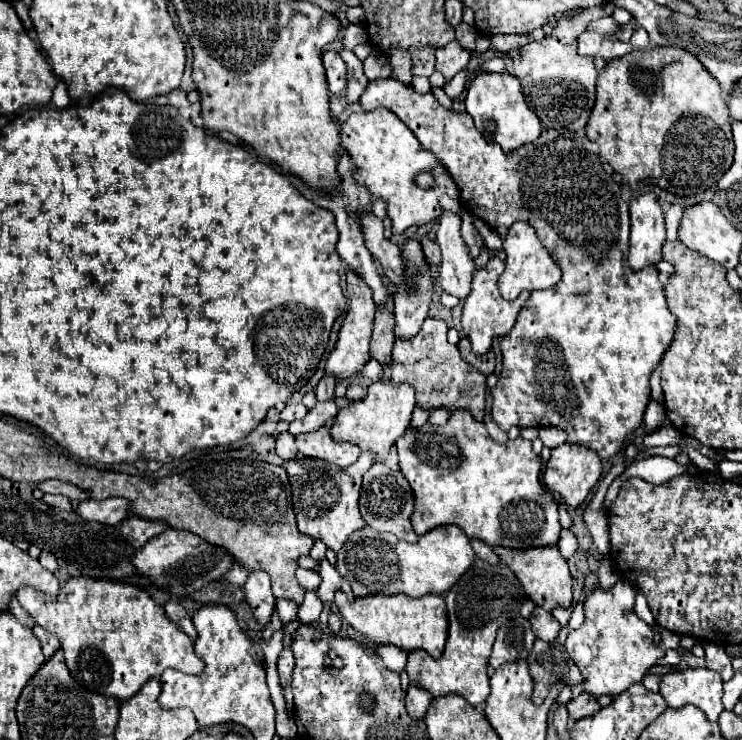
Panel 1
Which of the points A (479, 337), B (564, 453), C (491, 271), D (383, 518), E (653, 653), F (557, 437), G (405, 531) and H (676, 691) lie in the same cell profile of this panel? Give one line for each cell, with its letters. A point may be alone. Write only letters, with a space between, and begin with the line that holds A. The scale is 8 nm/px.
A C
B
D G
E
F
H

